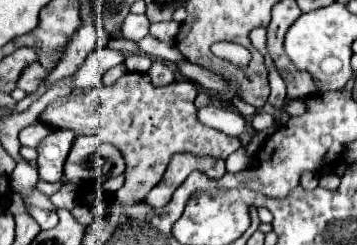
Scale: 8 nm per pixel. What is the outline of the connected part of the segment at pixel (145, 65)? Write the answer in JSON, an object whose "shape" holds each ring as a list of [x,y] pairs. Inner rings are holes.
{"shape":[[[133,54],[125,58],[125,66],[129,68],[129,72],[147,72],[151,64],[151,58],[145,54]]]}

